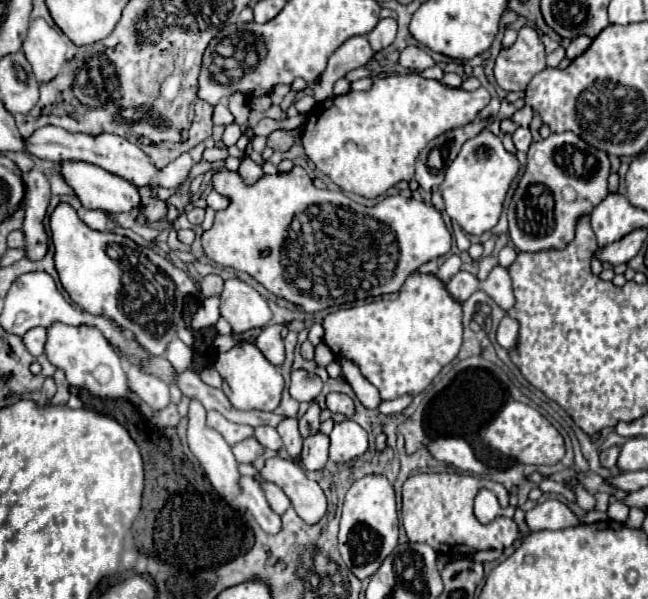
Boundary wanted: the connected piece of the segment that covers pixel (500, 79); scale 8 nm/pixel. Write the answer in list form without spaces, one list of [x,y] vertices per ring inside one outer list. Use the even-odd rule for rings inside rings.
[[[521,27],[517,41],[501,49],[495,59],[495,81],[505,91],[523,91],[527,83],[543,71],[545,65],[545,47],[533,27]]]

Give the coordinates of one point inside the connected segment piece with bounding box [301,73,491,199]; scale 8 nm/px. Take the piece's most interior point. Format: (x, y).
(367, 142)

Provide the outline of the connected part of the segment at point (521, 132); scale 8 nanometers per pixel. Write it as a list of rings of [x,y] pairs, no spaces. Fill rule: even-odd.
[[[517,127],[517,131],[513,133],[513,143],[517,151],[527,151],[531,145],[531,131],[527,127]]]

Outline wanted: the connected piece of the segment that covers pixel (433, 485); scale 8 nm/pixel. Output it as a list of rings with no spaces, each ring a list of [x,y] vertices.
[[[417,473],[411,475],[405,481],[402,488],[401,517],[403,529],[409,537],[409,541],[427,543],[435,551],[441,551],[449,557],[471,557],[477,551],[483,549],[505,549],[513,545],[515,539],[521,537],[517,525],[509,517],[495,517],[489,523],[479,523],[473,515],[473,501],[479,489],[489,489],[497,495],[499,505],[507,507],[509,493],[503,485],[479,479],[471,475],[459,475],[459,473]]]

